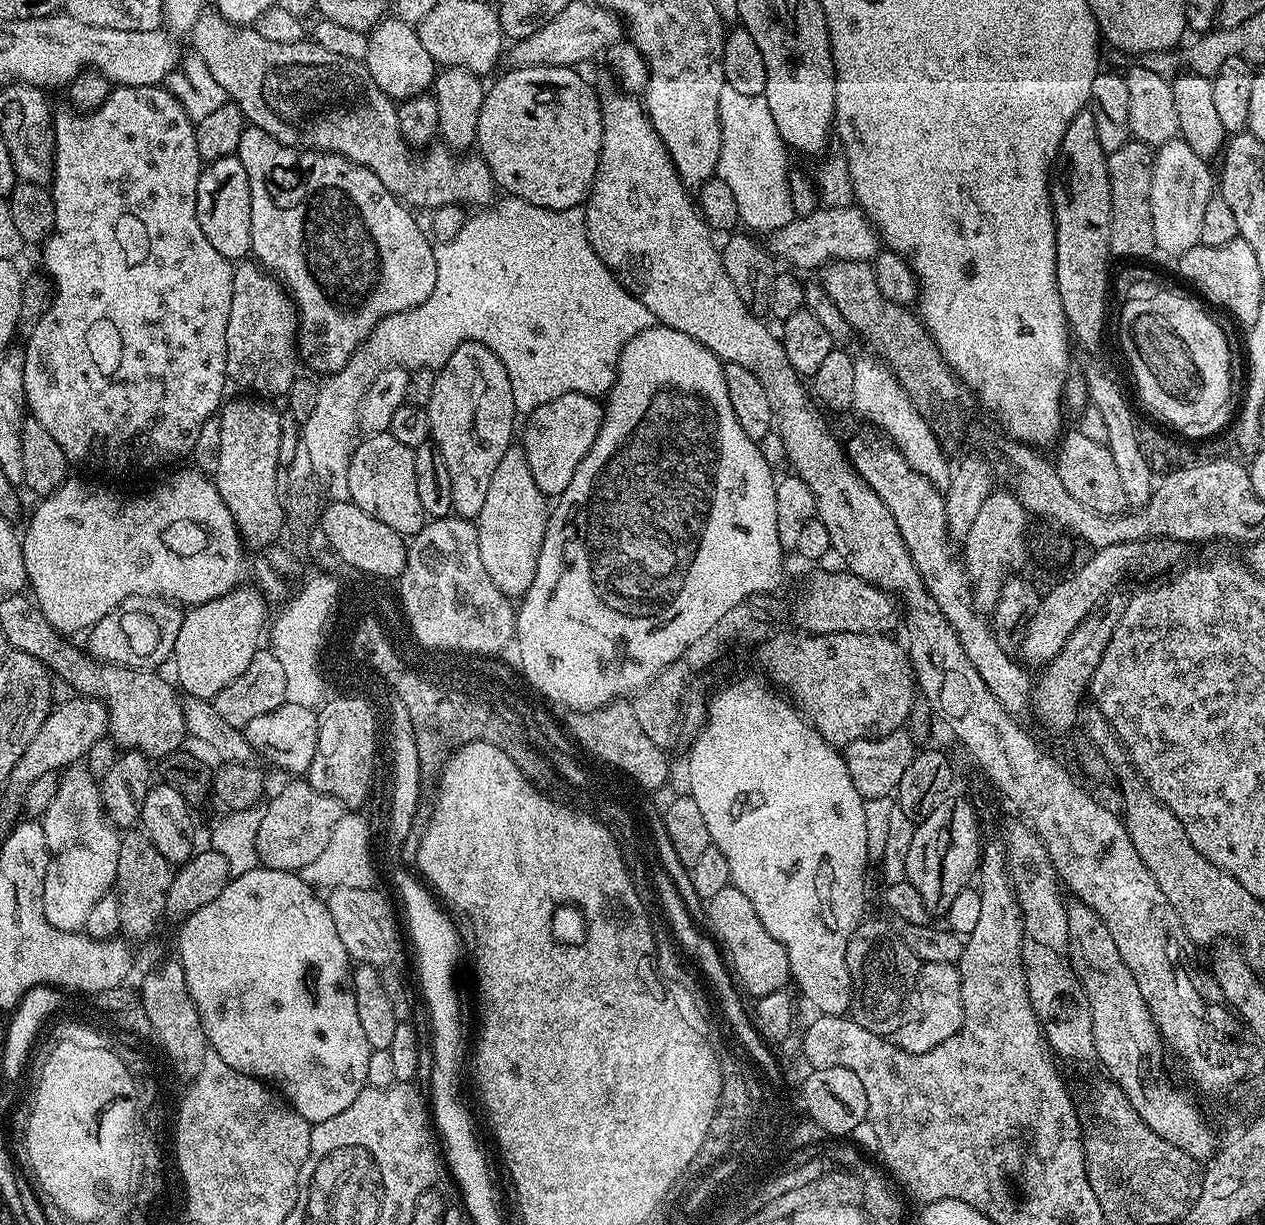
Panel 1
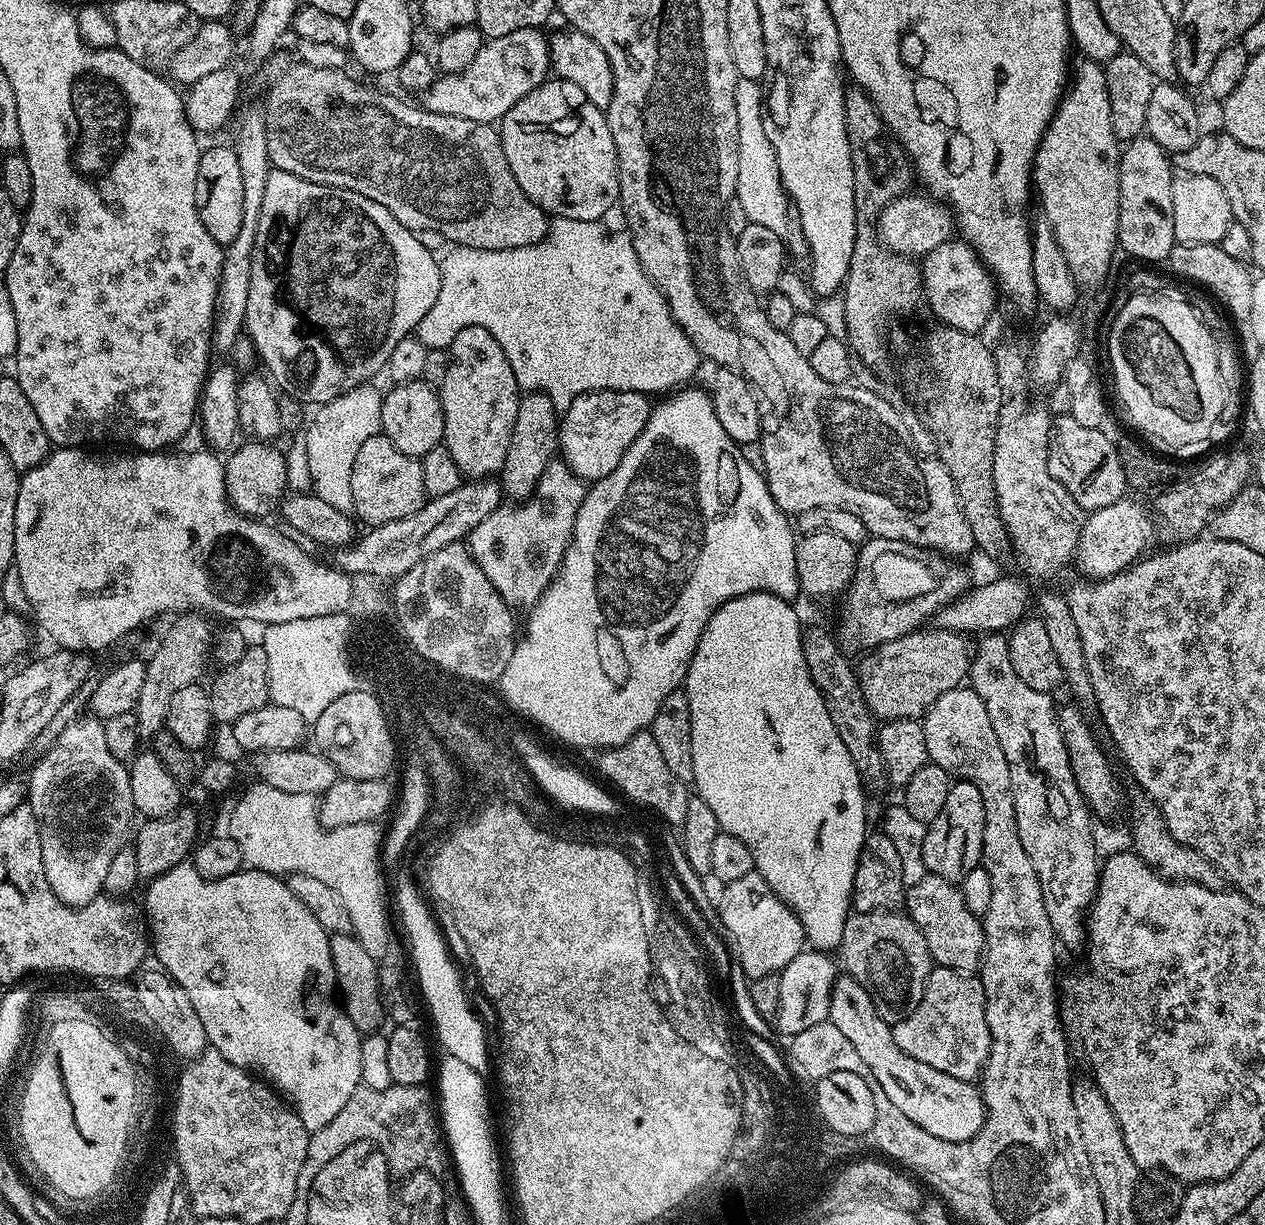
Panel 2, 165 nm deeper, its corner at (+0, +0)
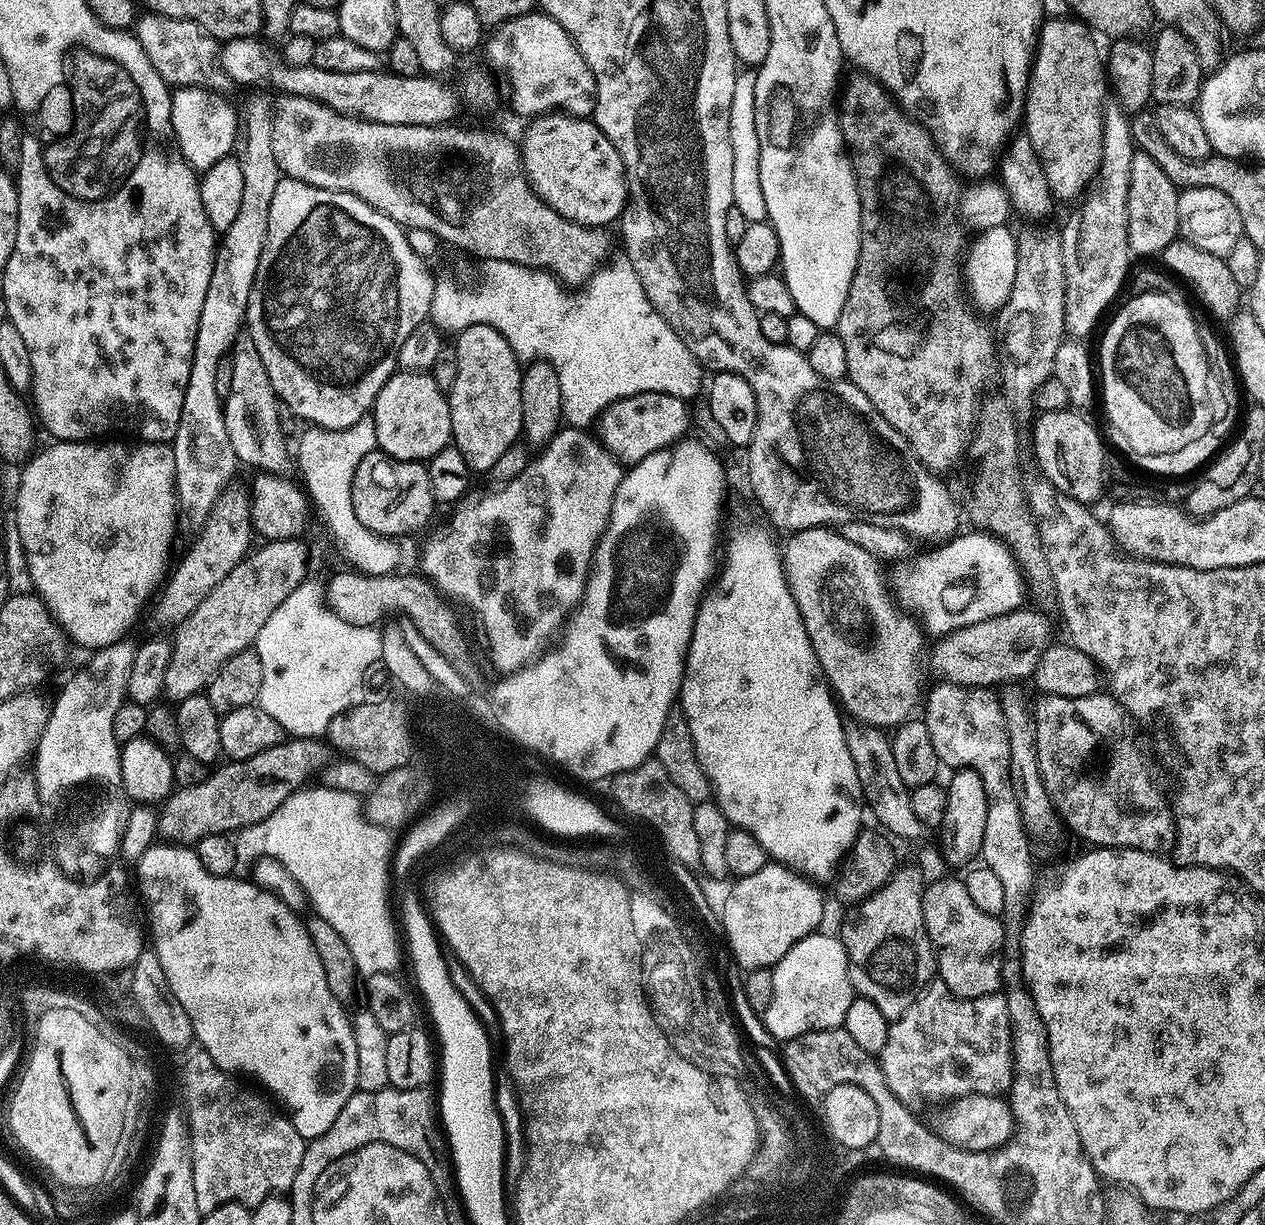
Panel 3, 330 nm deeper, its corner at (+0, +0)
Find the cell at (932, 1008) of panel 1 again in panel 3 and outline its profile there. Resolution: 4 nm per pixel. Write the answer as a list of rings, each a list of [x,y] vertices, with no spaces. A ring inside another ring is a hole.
[[[936,978],[900,1018],[889,1023],[886,1042],[878,1054],[880,1069],[890,1090],[909,1106],[924,1104],[927,1100],[955,1102],[968,1096],[1003,1097],[1014,1087],[1012,1030],[1007,995],[959,1000]]]

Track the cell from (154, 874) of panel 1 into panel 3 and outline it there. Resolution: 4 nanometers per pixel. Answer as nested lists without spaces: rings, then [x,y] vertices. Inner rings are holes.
[[[297,736],[281,739],[270,750],[254,754],[254,758],[221,763],[198,786],[176,788],[159,805],[159,835],[174,844],[195,846],[210,834],[236,834],[241,828],[254,826],[270,818],[286,798],[311,781],[311,776],[319,777],[330,764],[328,752],[329,745],[323,739]]]

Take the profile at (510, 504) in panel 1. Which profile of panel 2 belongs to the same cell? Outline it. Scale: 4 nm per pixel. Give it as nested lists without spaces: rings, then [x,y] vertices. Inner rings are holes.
[[[525,392],[518,402],[518,418],[514,422],[514,434],[510,438],[510,450],[506,450],[506,462],[498,473],[498,480],[503,487],[503,495],[512,502],[523,502],[536,489],[538,478],[558,452],[558,410],[554,402],[544,392]]]

